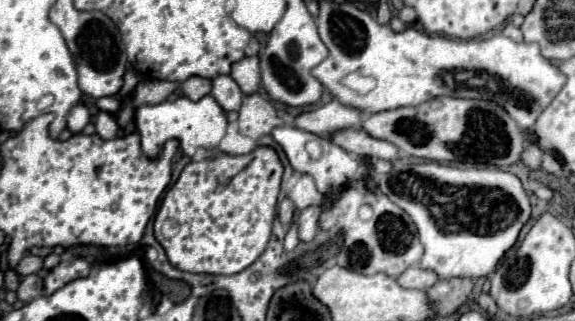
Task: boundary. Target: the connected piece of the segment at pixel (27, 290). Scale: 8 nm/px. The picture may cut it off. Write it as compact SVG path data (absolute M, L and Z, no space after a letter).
M27 275L27 277L21 281L19 289L17 289L17 297L19 297L19 301L23 301L23 303L39 297L41 293L43 293L43 279L41 279L39 275Z

